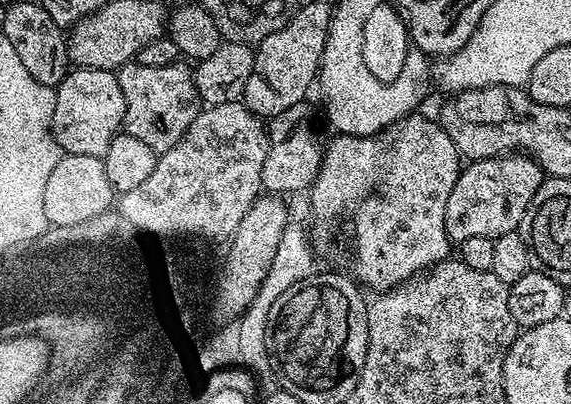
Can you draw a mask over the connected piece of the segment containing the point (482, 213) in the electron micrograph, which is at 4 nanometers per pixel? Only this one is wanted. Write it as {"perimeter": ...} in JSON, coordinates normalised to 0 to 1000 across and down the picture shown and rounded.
{"perimeter":[[[907,374],[876,389],[821,399],[809,416],[790,483],[783,483],[779,569],[788,599],[804,601],[830,582],[872,587],[900,574],[951,446],[951,421],[932,389]]]}

